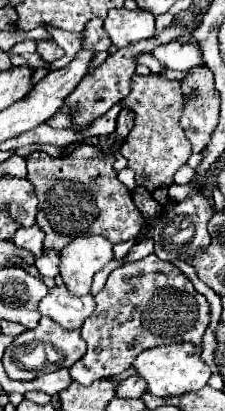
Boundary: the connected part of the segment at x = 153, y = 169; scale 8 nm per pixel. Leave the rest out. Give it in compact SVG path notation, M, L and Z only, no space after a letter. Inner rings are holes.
M133 75L131 93L119 103L135 113L133 129L125 137L119 151L127 159L127 167L135 171L135 183L145 187L149 193L159 187L171 187L173 173L185 165L191 155L189 139L179 125L181 111L187 105L187 97L181 91L181 81L169 81L159 75Z

